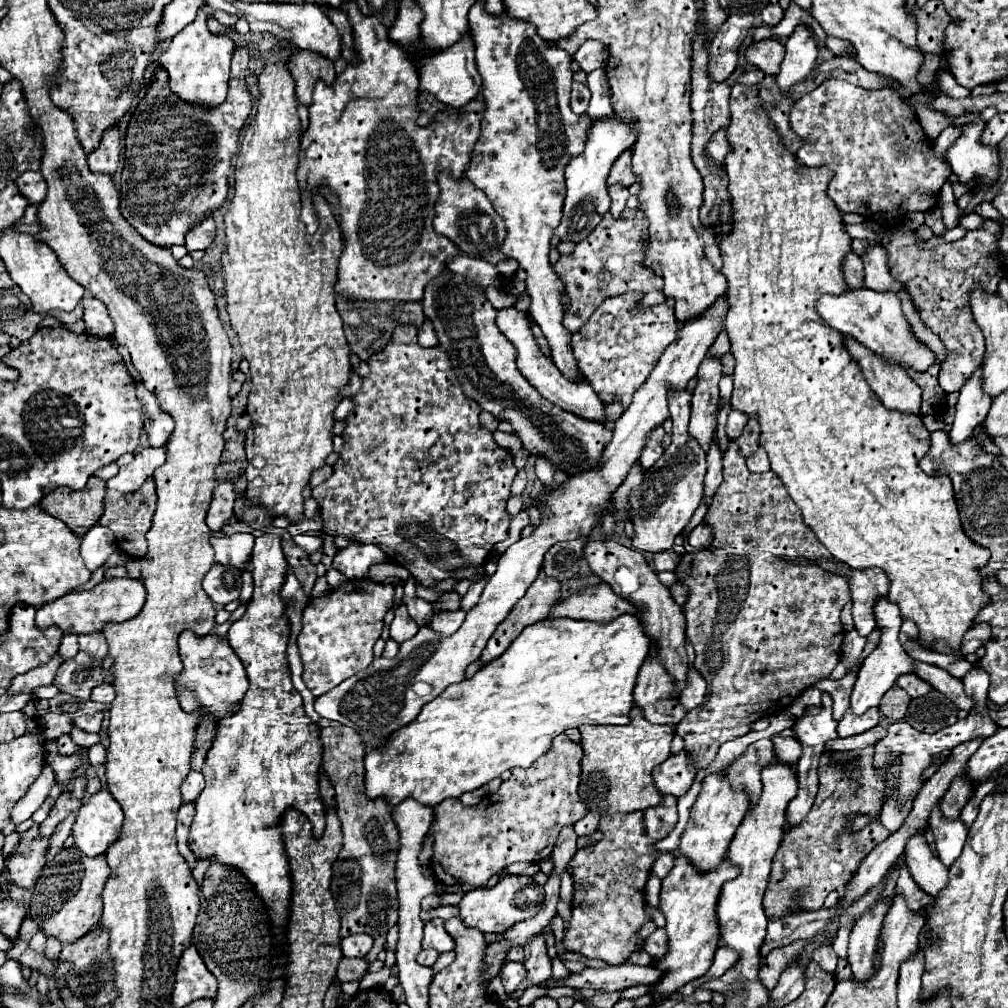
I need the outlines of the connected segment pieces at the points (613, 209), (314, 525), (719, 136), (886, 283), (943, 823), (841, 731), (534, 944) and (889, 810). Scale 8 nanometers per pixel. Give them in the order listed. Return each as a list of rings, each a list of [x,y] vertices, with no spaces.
[[[610,185],[608,187],[608,193],[610,193],[610,199],[612,199],[612,205],[610,205],[610,213],[612,217],[618,217],[624,207],[626,207],[626,199],[628,199],[628,189],[622,187],[622,185]]]
[[[320,516],[312,519],[304,518],[298,523],[290,524],[287,528],[289,534],[294,537],[299,534],[306,534],[308,532],[318,532],[323,528],[323,521]]]
[[[724,129],[716,131],[716,133],[710,137],[708,145],[706,145],[706,155],[708,155],[710,159],[714,159],[714,163],[716,163],[718,169],[722,169],[724,159],[726,159],[726,155],[728,155],[730,151],[732,151],[732,147],[730,147],[726,135],[724,135]]]
[[[868,245],[866,251],[860,255],[864,261],[864,285],[872,287],[876,291],[898,291],[904,289],[902,283],[896,283],[896,279],[888,271],[886,261],[886,249],[880,245]]]
[[[940,809],[932,811],[932,823],[930,823],[934,835],[936,835],[936,849],[940,861],[948,867],[954,863],[954,859],[960,855],[962,845],[968,835],[968,827],[964,821],[948,821],[940,815]]]
[[[872,707],[868,709],[864,715],[856,717],[852,715],[852,711],[848,709],[848,713],[840,719],[838,723],[838,735],[840,737],[854,737],[854,735],[860,735],[864,731],[870,731],[872,727],[876,727],[880,721],[880,713],[878,713],[878,707]]]
[[[552,923],[542,929],[542,933],[534,935],[524,945],[524,967],[528,971],[526,983],[544,983],[552,977],[550,973],[550,957],[546,953],[546,937],[552,933]]]
[[[896,800],[885,801],[881,813],[880,822],[889,830],[896,831],[900,823],[906,819],[908,813],[912,810],[913,801],[907,801],[904,807],[897,807]]]

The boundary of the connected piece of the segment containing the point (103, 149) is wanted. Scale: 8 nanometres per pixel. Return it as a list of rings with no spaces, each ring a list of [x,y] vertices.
[[[114,125],[102,133],[98,147],[88,155],[88,165],[96,173],[114,175],[118,167],[118,155],[120,155],[120,133],[118,127]]]

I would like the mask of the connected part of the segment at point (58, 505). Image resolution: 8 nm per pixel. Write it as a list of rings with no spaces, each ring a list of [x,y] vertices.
[[[98,477],[90,479],[90,487],[84,491],[70,491],[70,489],[54,489],[42,497],[40,507],[48,513],[66,523],[72,533],[78,537],[88,531],[98,519],[102,511],[106,483]]]

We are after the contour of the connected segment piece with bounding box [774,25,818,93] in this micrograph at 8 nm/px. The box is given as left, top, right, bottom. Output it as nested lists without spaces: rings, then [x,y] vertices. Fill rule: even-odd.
[[[798,25],[786,41],[786,55],[780,71],[774,75],[776,85],[782,93],[788,93],[792,85],[806,79],[818,57],[818,41],[812,37],[806,25]]]

